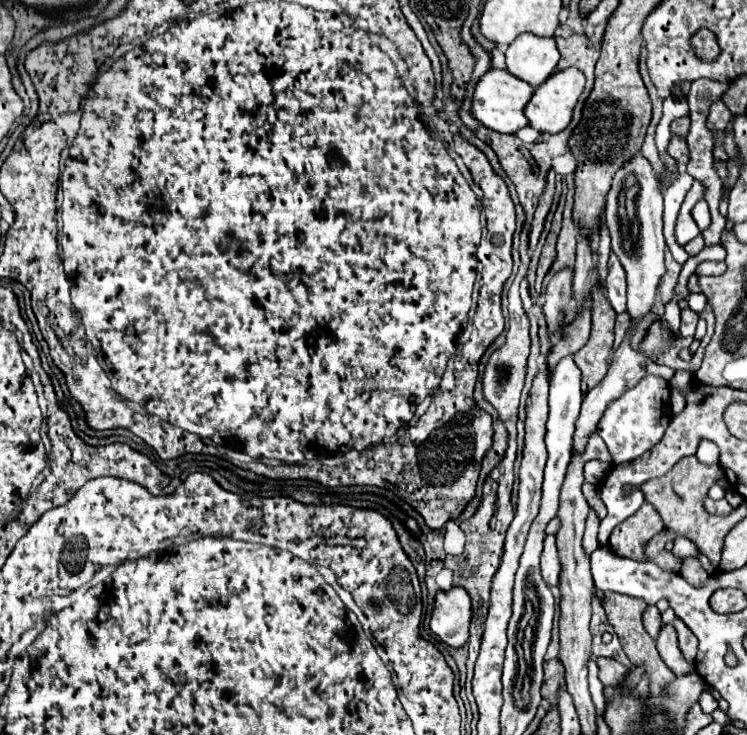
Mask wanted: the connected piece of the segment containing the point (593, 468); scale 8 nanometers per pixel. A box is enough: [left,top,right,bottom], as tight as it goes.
[585,460,611,486]

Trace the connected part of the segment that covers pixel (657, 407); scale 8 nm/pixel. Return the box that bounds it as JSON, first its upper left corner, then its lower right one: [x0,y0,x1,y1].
[597,374,669,464]

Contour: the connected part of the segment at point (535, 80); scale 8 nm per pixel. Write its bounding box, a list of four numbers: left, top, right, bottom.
[505,34,559,88]

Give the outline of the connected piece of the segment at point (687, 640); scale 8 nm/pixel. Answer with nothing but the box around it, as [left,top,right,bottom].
[673,620,697,662]

